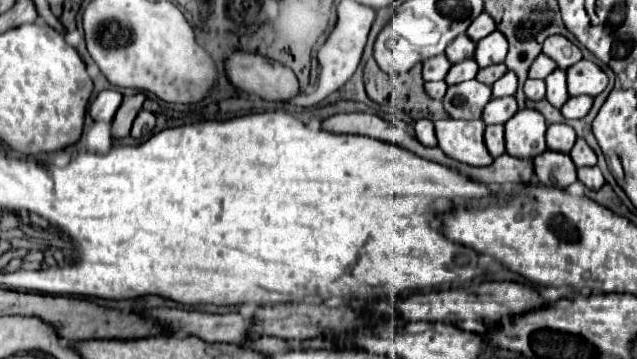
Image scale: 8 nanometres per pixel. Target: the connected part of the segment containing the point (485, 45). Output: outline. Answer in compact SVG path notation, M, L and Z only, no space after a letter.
M493 31L491 35L487 35L485 39L481 39L477 43L477 49L475 49L475 61L479 63L479 67L489 67L489 65L495 65L495 63L503 63L505 57L507 57L507 39L503 33L499 31Z

